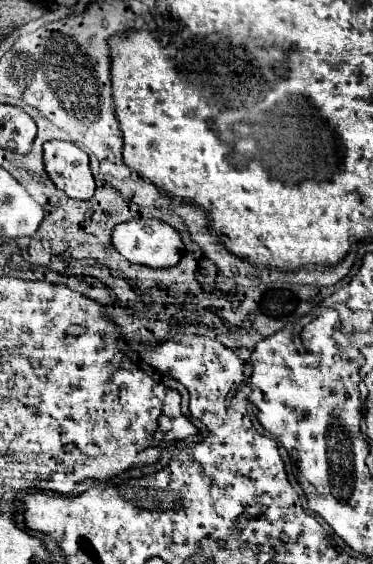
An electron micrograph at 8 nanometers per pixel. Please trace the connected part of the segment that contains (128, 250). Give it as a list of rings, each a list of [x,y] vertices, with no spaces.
[[[133,219],[133,221],[121,223],[113,229],[111,241],[113,241],[113,247],[127,261],[137,263],[137,265],[147,265],[147,267],[153,267],[153,269],[165,269],[165,267],[177,265],[179,259],[181,259],[181,253],[183,253],[179,233],[171,225],[157,221],[157,219]]]

